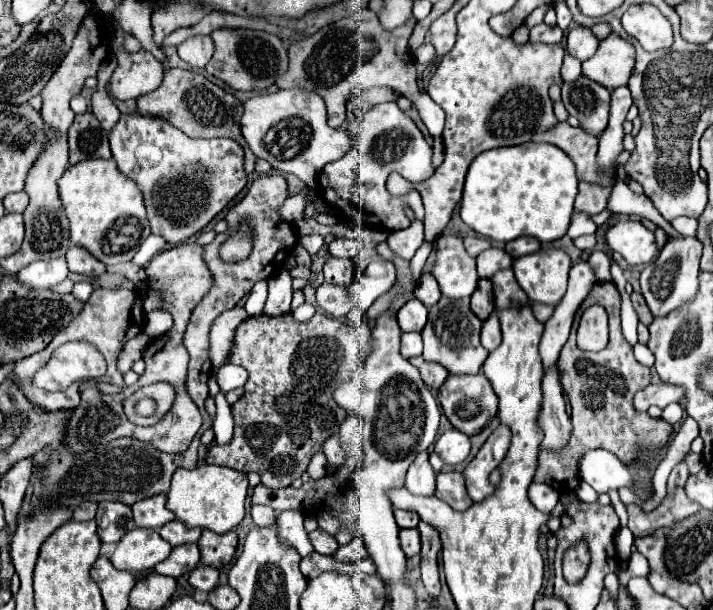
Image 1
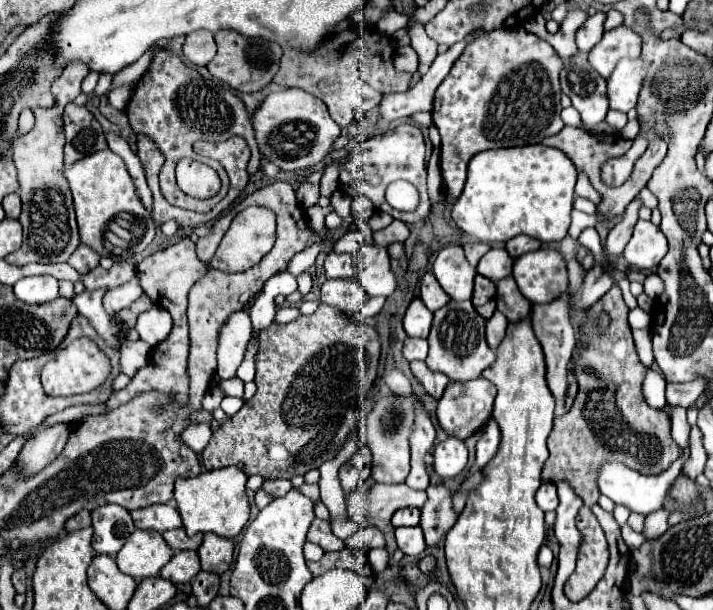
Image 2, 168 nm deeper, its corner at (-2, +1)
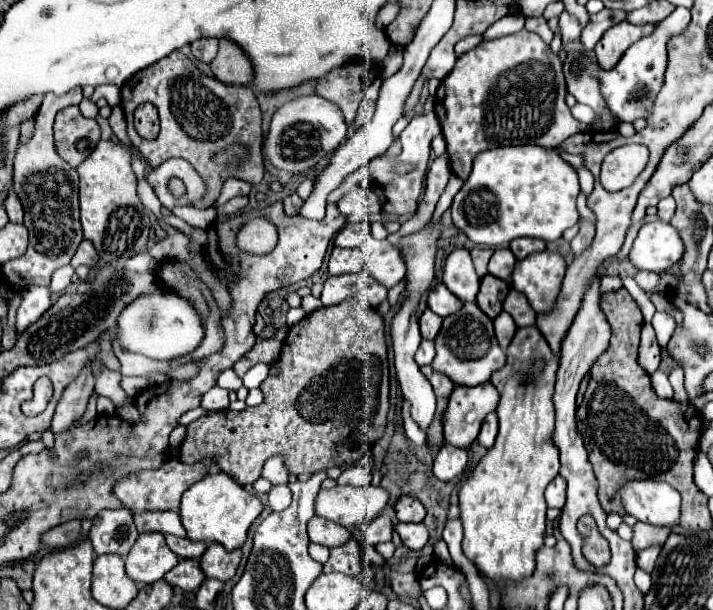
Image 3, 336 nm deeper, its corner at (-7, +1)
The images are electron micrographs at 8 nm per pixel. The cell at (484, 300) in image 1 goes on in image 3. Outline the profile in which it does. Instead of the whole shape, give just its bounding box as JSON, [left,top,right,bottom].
[477,274,509,318]

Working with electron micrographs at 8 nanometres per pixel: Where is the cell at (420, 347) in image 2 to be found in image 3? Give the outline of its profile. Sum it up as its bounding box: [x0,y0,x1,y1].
[415,340,435,366]

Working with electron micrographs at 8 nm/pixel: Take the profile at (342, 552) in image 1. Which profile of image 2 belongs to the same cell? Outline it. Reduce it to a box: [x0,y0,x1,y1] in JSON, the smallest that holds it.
[344,526,386,550]

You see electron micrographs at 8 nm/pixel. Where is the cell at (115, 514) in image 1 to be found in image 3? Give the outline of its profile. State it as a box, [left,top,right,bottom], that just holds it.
[89,510,139,554]

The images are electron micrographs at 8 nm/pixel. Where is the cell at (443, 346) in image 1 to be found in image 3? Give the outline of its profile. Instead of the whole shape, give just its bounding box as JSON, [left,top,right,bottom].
[431,302,505,386]

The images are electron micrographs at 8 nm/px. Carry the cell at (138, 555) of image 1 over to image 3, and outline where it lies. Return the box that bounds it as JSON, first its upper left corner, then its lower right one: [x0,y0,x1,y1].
[125,532,179,584]

